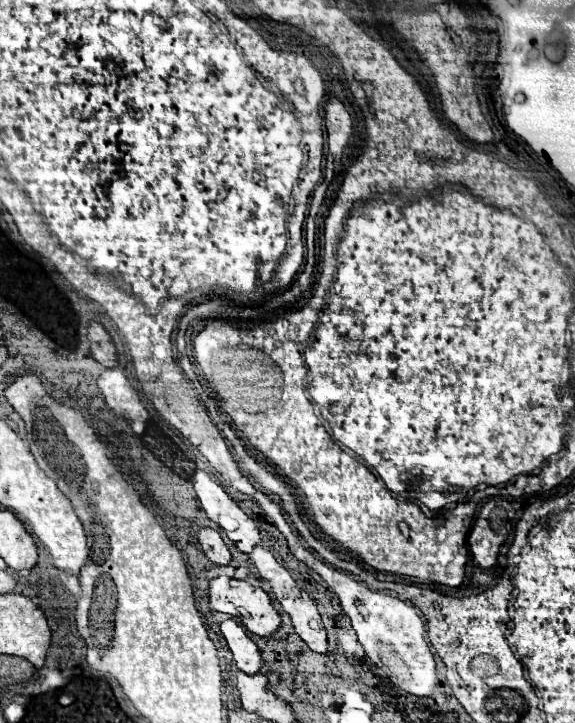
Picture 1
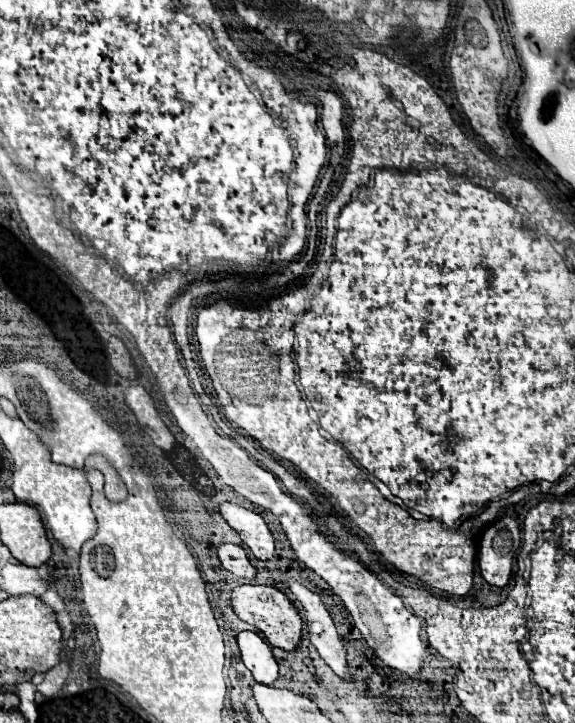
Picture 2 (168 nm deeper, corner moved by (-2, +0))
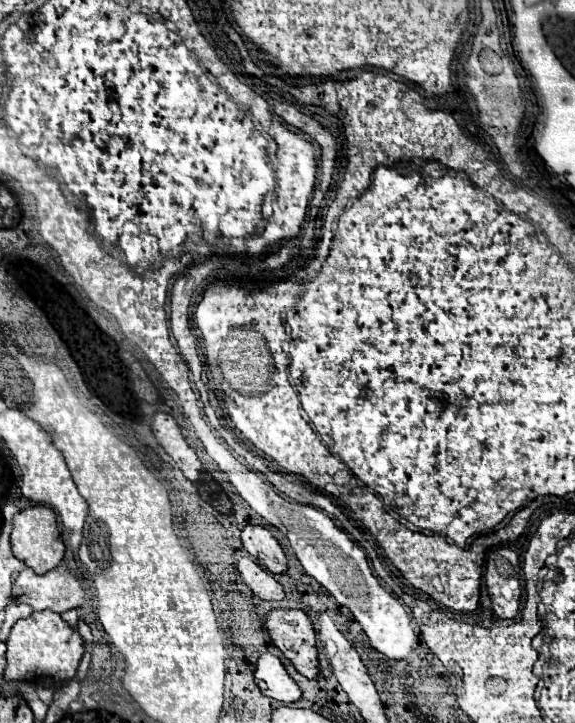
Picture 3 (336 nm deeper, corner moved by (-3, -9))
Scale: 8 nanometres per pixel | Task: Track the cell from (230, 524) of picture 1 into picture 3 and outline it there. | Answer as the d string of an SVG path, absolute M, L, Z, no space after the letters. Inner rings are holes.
M247 525L241 531L241 541L243 541L243 547L249 551L249 555L257 559L263 567L267 567L271 573L285 571L287 561L285 561L283 549L267 527Z

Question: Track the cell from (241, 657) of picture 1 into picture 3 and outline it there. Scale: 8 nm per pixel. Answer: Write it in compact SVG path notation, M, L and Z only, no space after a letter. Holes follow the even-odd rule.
M261 653L255 661L255 683L261 693L283 703L293 703L301 697L301 689L287 675L285 667L273 653Z

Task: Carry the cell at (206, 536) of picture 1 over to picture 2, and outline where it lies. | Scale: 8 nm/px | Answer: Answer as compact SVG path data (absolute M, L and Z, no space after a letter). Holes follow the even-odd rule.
M222 544L218 546L218 558L222 562L222 566L240 576L240 578L246 578L246 580L254 580L258 576L258 570L252 566L252 562L248 560L246 552L242 546L236 546L236 544Z

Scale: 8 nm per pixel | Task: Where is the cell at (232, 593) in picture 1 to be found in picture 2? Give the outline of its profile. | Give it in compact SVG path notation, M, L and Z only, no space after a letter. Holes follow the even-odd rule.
M238 586L232 592L232 606L234 612L248 624L252 624L256 630L260 630L266 640L282 650L296 650L300 646L302 638L302 618L296 610L296 606L278 590L272 586Z

